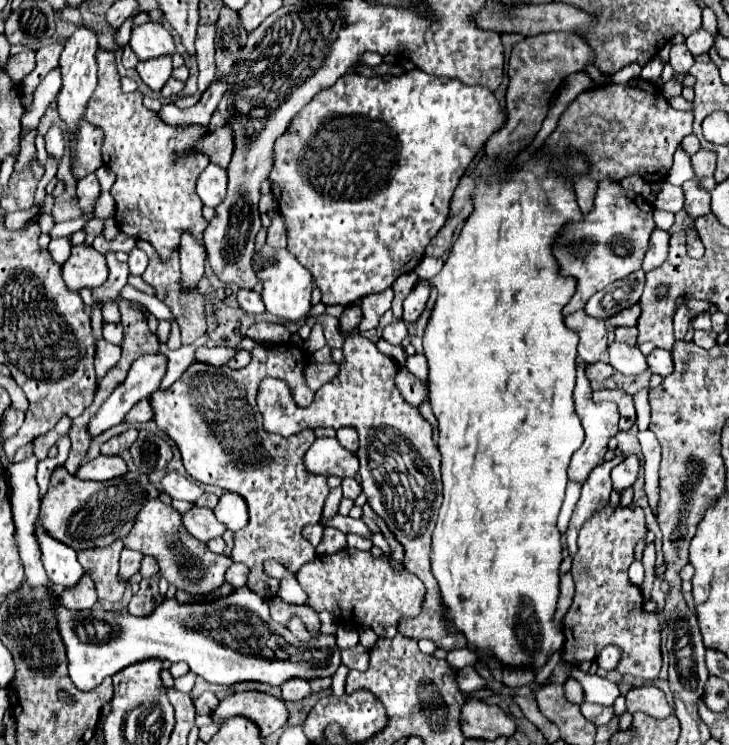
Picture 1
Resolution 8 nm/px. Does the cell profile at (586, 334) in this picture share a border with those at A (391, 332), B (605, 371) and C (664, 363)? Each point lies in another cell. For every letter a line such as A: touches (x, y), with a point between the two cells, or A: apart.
A: apart
B: touches (593, 362)
C: apart

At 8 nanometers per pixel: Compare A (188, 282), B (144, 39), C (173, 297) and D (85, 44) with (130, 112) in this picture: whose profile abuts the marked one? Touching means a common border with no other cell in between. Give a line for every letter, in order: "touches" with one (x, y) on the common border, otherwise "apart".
A: touches (192, 236)
B: apart
C: touches (156, 251)
D: touches (96, 82)

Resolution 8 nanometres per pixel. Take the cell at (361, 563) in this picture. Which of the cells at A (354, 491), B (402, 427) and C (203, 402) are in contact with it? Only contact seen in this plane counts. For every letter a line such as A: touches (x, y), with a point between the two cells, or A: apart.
A: apart
B: touches (422, 601)
C: touches (306, 563)

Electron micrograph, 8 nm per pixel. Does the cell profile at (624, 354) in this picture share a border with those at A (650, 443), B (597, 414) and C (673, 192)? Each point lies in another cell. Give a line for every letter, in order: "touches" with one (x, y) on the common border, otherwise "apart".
A: apart
B: apart
C: apart

